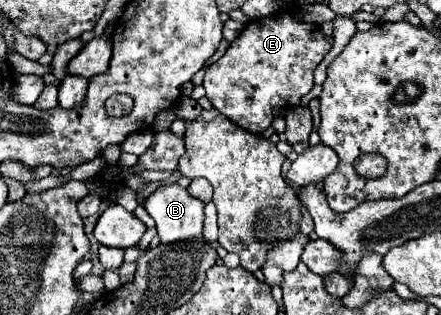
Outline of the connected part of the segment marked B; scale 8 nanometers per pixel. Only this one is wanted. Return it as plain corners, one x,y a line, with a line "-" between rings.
161,184
145,198
145,210
157,222
157,234
163,244
201,236
203,202
193,198
179,184

